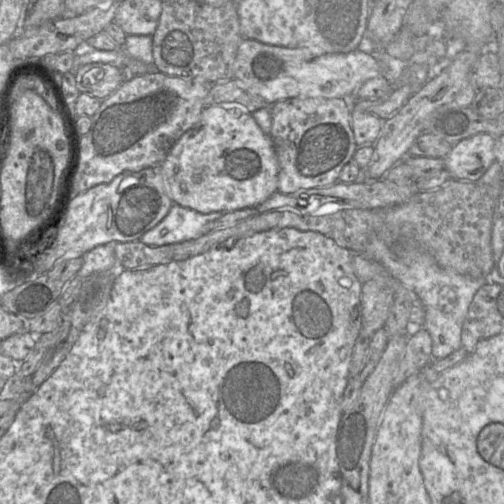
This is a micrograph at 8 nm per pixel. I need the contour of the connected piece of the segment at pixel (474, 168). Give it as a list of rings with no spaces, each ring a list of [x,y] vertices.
[[[478,133],[453,145],[451,152],[444,158],[445,170],[452,179],[477,182],[488,168],[496,162],[494,146],[497,138],[488,133]]]

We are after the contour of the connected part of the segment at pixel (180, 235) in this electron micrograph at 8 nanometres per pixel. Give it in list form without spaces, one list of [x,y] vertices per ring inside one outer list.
[[[173,203],[167,215],[139,239],[148,246],[162,246],[194,240],[203,235],[204,226],[224,212],[200,213]]]

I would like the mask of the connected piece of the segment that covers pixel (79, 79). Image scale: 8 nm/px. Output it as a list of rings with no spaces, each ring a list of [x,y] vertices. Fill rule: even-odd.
[[[91,63],[76,70],[75,80],[80,93],[104,100],[124,82],[125,74],[118,65]]]

